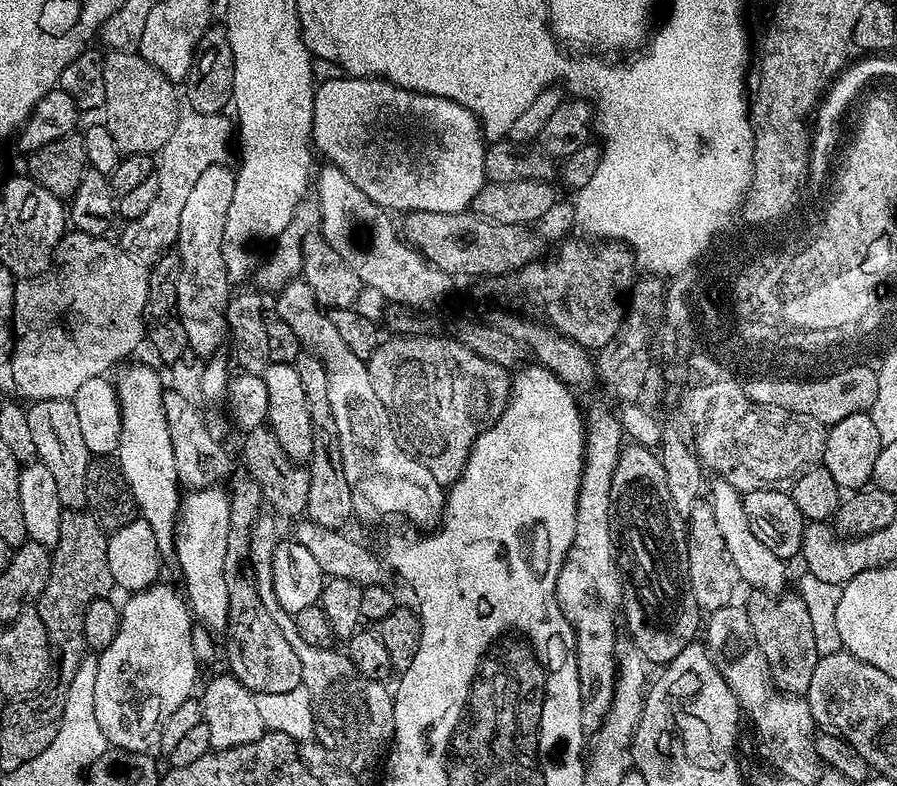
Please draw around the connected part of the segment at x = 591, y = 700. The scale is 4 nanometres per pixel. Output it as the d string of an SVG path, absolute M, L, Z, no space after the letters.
M592 408L583 413L584 418L584 465L582 466L582 474L580 475L580 489L578 490L578 506L576 507L576 525L574 526L574 542L570 546L570 550L566 554L566 558L564 559L564 565L562 566L562 570L558 578L556 579L556 600L560 603L560 608L564 612L564 616L566 619L571 622L572 629L576 631L576 657L578 658L578 676L580 678L580 689L582 690L582 698L584 701L582 702L582 722L584 723L584 731L585 733L591 734L596 731L597 728L600 727L600 723L606 718L606 714L610 710L610 702L614 698L614 690L616 689L616 674L618 671L618 643L616 644L616 620L618 624L618 617L622 612L622 605L624 603L624 580L620 575L619 568L616 567L616 545L612 539L612 503L610 502L610 486L612 485L612 479L614 478L614 470L618 466L618 458L620 457L620 449L622 445L625 443L626 437L624 435L624 429L620 426L620 417L617 415L615 411L611 412L608 408Z

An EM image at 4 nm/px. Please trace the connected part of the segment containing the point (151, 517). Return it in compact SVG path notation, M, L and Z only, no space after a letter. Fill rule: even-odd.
M130 365L121 367L114 378L122 418L116 461L134 494L141 519L154 531L160 554L168 556L175 551L182 485L177 478L174 448L170 445L170 432L166 426L164 386L154 369Z

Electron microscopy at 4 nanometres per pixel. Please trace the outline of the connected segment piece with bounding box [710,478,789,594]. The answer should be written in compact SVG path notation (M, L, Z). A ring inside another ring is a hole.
M719 478L713 479L710 503L714 510L714 518L718 521L718 530L726 542L726 550L730 550L730 558L734 558L734 566L738 570L741 581L749 584L749 589L780 594L789 587L789 565L778 554L774 554L762 542L758 542L754 530L750 530L750 522L746 519L744 496L737 488L730 486Z

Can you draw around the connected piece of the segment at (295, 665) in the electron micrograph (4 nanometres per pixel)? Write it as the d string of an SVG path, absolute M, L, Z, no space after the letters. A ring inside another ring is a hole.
M233 579L228 590L228 668L227 671L236 677L242 686L255 694L286 694L286 690L294 690L304 683L302 678L302 662L298 662L298 654L294 654L294 646L286 642L282 630L274 626L274 618L266 614L266 606L258 598L255 587L251 583Z

